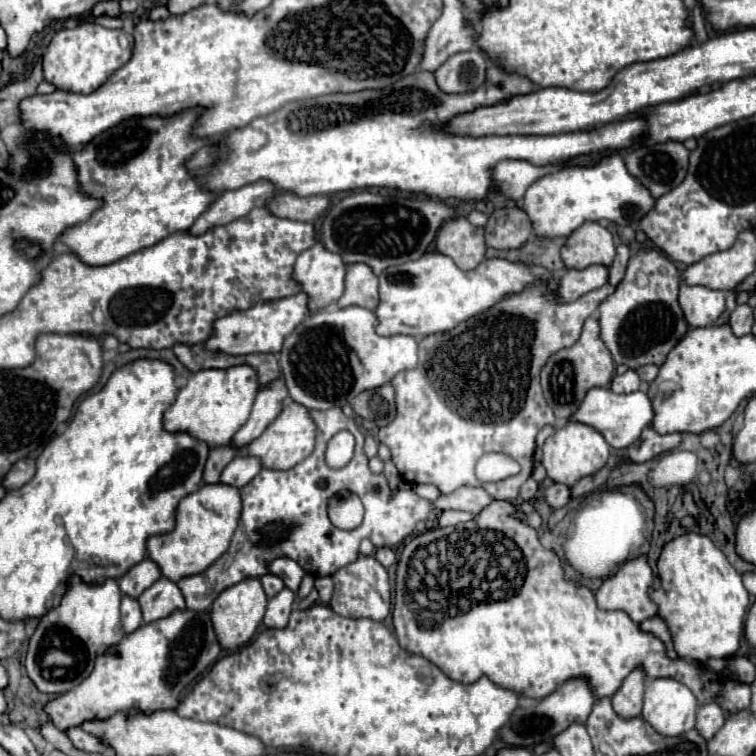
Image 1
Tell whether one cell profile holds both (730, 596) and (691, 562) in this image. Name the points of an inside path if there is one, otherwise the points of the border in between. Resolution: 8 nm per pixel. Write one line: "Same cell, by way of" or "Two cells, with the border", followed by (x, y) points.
Same cell, by way of (727, 605), (700, 585)

